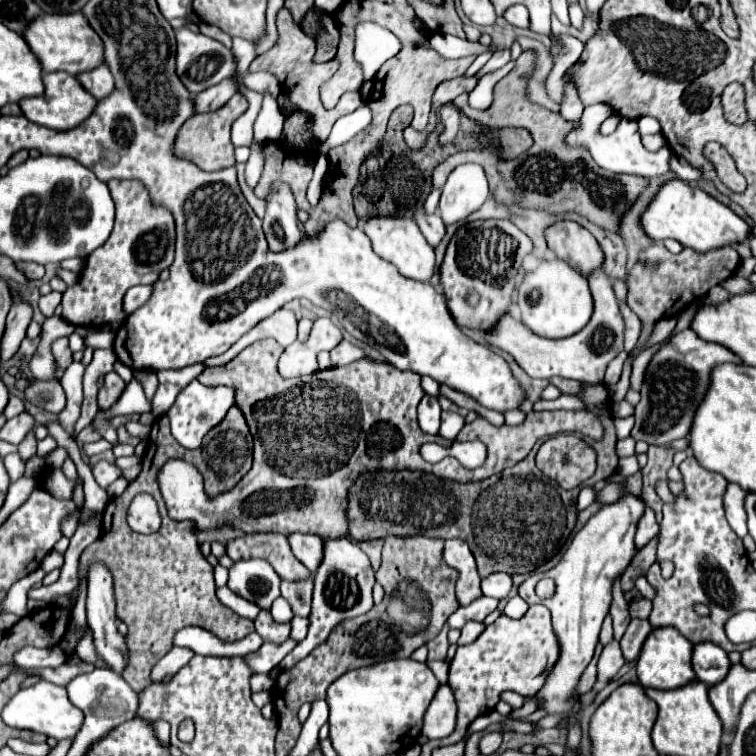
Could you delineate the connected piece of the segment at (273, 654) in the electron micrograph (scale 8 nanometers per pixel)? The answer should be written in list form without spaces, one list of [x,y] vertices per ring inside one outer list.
[[[286,640],[284,644],[262,644],[256,652],[250,652],[244,656],[244,662],[252,668],[252,672],[264,672],[268,674],[274,666],[280,664],[280,660],[296,646],[294,640]]]

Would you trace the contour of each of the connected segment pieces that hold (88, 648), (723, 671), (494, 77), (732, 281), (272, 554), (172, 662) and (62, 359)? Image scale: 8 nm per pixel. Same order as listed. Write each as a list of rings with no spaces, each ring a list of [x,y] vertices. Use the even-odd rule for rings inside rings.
[[[88,630],[86,632],[86,636],[78,642],[78,648],[76,648],[76,654],[84,660],[84,662],[92,662],[92,664],[96,664],[96,666],[104,666],[98,658],[96,658],[96,652],[92,650],[92,636],[90,636],[92,632]]]
[[[710,642],[710,644],[702,644],[702,646],[694,646],[692,666],[694,666],[696,678],[700,682],[714,686],[728,676],[730,658],[728,658],[726,650],[722,650],[720,646]]]
[[[512,60],[512,62],[508,62],[506,66],[498,68],[496,72],[484,74],[484,76],[478,80],[478,86],[470,92],[470,106],[472,106],[472,108],[488,108],[488,104],[493,100],[494,84],[496,84],[500,78],[504,78],[504,76],[514,68],[514,64],[516,64],[516,62]]]
[[[734,274],[734,276],[728,278],[728,280],[724,280],[722,286],[728,290],[730,296],[744,294],[744,292],[754,292],[754,286],[752,286],[744,276],[738,276],[738,274]]]
[[[252,534],[232,540],[226,546],[226,552],[232,560],[250,560],[250,558],[264,558],[272,564],[276,574],[288,582],[308,580],[310,572],[302,566],[302,562],[292,554],[288,546],[288,538],[282,534]]]
[[[174,646],[152,670],[152,680],[160,682],[164,676],[168,674],[176,674],[182,666],[186,666],[188,660],[192,660],[194,652],[190,648],[182,648],[182,646]]]
[[[56,340],[56,342],[52,344],[52,352],[54,352],[56,362],[58,362],[58,366],[60,366],[62,370],[66,370],[66,368],[74,362],[72,350],[70,350],[70,346],[68,346],[68,340]]]

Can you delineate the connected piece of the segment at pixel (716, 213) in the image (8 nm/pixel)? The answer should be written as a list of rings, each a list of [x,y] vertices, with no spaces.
[[[670,180],[662,186],[648,210],[642,214],[642,226],[652,240],[674,238],[698,254],[706,254],[724,246],[746,244],[752,236],[752,226],[736,216],[728,206],[720,204],[700,188],[690,188],[688,182],[682,180]]]

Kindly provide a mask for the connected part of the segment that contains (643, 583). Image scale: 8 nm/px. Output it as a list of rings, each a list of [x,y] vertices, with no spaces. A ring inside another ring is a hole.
[[[640,576],[636,579],[635,588],[640,592],[642,597],[653,600],[656,596],[654,588],[648,583],[645,576]]]

